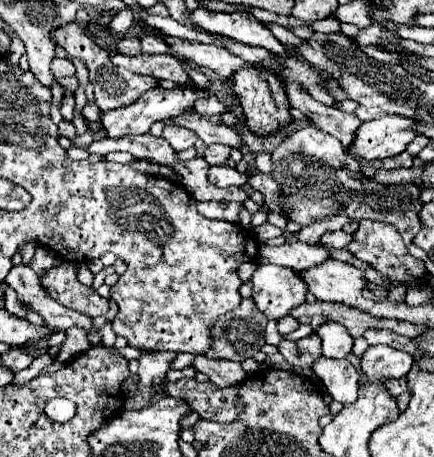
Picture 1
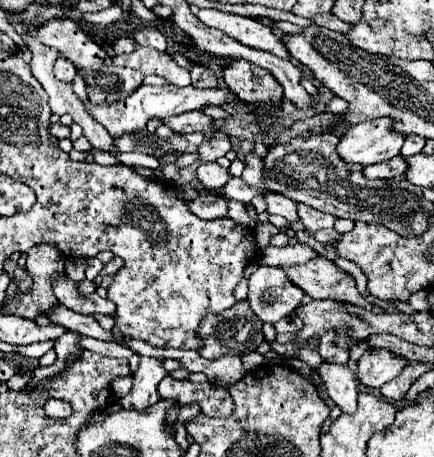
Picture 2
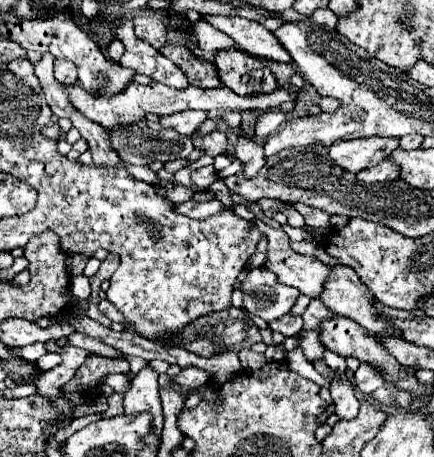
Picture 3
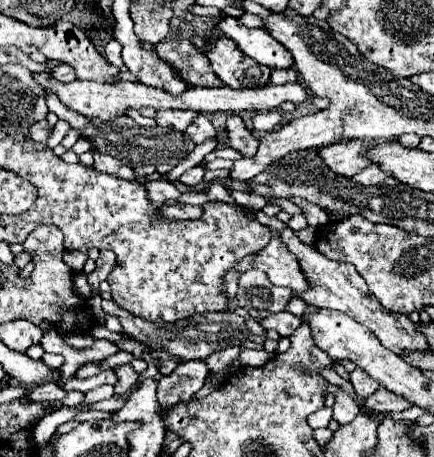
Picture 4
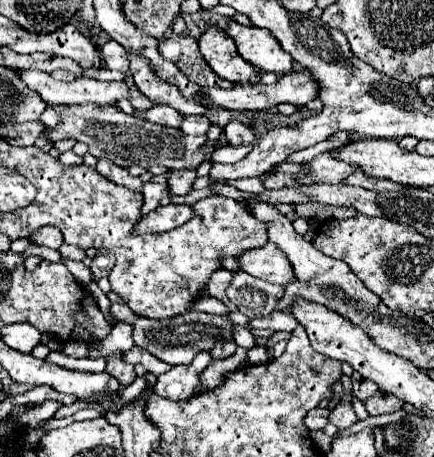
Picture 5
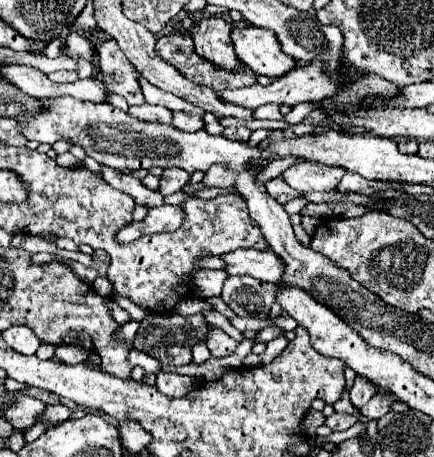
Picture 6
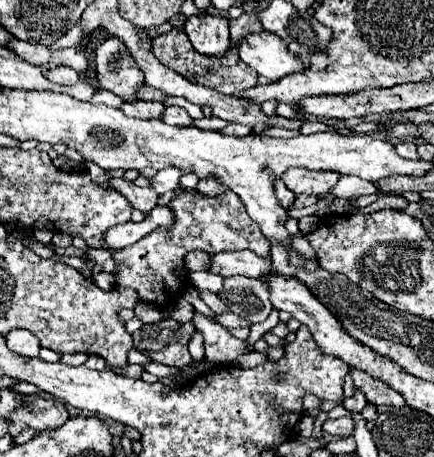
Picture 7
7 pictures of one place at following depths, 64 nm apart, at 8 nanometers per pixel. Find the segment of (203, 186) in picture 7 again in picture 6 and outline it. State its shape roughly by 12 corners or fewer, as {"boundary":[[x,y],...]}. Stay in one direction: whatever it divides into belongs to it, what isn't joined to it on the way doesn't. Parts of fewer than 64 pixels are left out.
{"boundary":[[212,166],[204,174],[204,188],[230,188],[232,176]]}

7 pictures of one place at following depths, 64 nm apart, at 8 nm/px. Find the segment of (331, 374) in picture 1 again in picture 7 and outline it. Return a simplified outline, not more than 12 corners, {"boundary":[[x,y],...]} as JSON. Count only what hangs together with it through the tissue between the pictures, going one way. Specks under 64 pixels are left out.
{"boundary":[[350,416],[324,422],[324,432],[348,438],[354,434]]}

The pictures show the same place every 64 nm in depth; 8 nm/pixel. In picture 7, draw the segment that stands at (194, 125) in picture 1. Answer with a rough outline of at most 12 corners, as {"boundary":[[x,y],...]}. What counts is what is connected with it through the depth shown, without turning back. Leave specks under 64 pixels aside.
{"boundary":[[126,102],[120,110],[134,118],[160,118],[164,104]]}

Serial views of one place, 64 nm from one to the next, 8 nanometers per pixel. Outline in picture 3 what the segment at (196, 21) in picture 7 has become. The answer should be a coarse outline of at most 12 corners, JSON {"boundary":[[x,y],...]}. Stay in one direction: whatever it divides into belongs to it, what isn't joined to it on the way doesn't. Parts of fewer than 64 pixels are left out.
{"boundary":[[242,50],[214,52],[222,84],[236,94],[272,92],[270,68]]}

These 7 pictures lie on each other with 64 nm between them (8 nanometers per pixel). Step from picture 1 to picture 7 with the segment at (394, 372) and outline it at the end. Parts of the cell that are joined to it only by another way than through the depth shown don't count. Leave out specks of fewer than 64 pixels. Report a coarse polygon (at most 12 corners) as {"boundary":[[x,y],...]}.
{"boundary":[[360,392],[344,398],[348,412],[362,412],[368,402]]}

